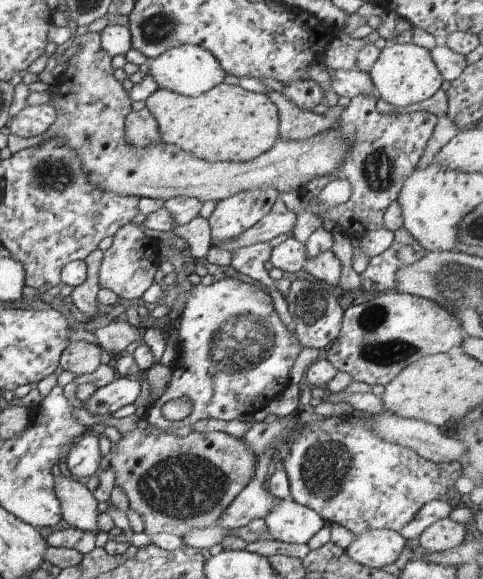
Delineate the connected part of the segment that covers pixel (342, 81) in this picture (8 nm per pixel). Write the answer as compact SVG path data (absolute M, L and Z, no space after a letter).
M338 69L332 79L331 88L331 91L334 91L338 96L348 95L352 98L364 93L364 96L370 96L373 101L379 98L369 74L357 69L352 71Z

